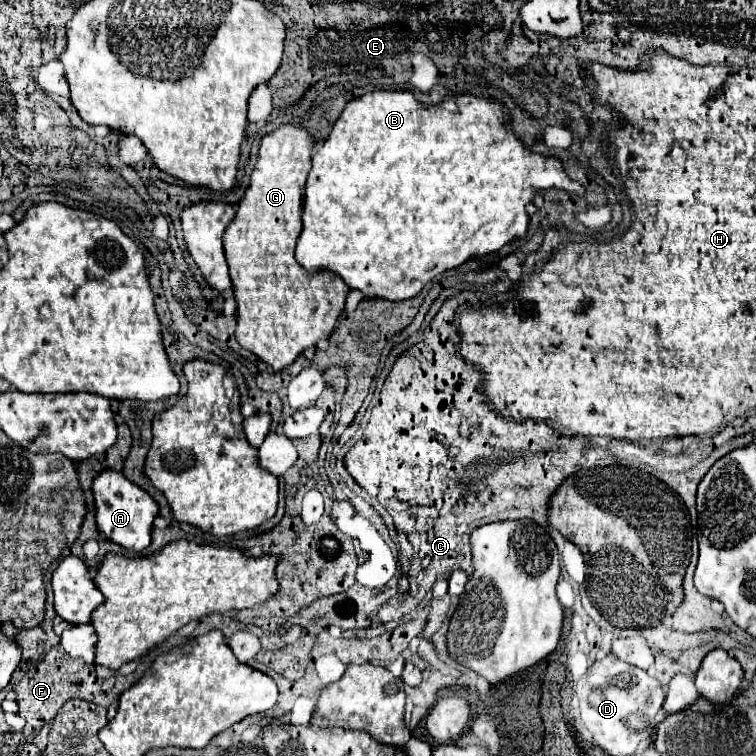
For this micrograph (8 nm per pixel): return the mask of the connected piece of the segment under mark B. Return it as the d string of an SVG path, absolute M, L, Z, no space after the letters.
M375 91L365 93L363 97L357 97L349 101L333 125L327 141L321 145L321 149L311 159L313 167L307 179L307 191L305 191L305 203L303 203L303 231L297 239L297 261L307 273L317 271L331 271L339 275L351 291L361 291L367 299L385 299L385 301L403 301L415 297L425 283L429 283L435 275L459 267L471 257L487 255L493 251L499 251L507 241L515 237L523 237L527 233L529 215L525 211L525 205L531 203L533 195L539 189L565 189L573 191L577 195L583 195L585 189L571 181L567 173L563 171L563 165L555 157L541 157L533 155L529 149L523 147L523 143L513 135L513 131L507 127L507 113L503 107L495 101L479 99L473 95L461 95L461 97L447 97L439 107L425 109L421 103L415 101L415 97L409 91Z

